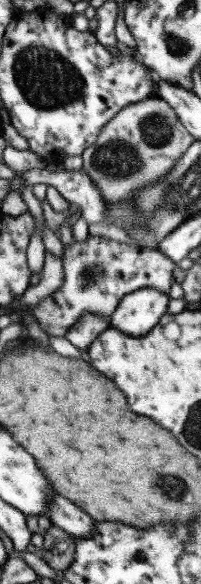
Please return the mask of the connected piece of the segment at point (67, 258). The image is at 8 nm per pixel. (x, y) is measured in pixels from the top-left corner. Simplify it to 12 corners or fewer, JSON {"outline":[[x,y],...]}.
{"outline":[[88,235],[64,245],[62,286],[32,308],[49,337],[124,295],[168,295],[158,248]]}

